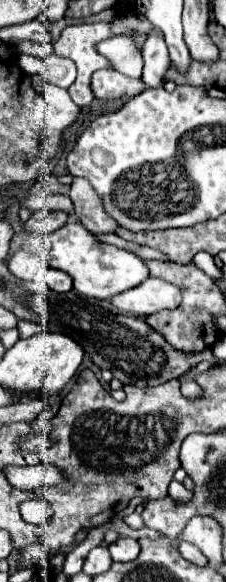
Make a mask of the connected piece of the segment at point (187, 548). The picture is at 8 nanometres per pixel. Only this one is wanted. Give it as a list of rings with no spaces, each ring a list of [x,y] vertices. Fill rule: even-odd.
[[[180,541],[177,548],[186,560],[193,564],[197,564],[197,566],[205,566],[207,562],[209,562],[209,560],[207,560],[207,556],[205,556],[197,546],[189,542]]]

